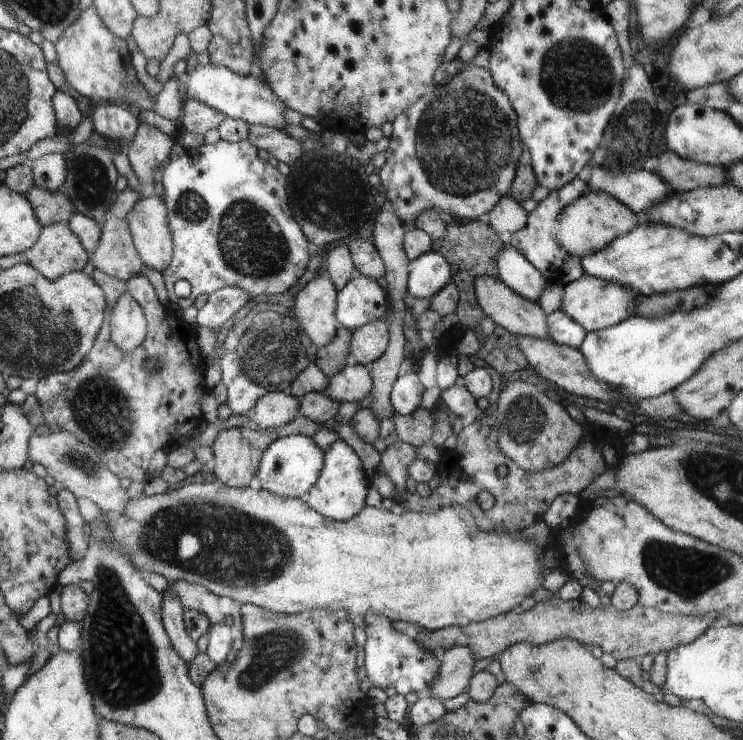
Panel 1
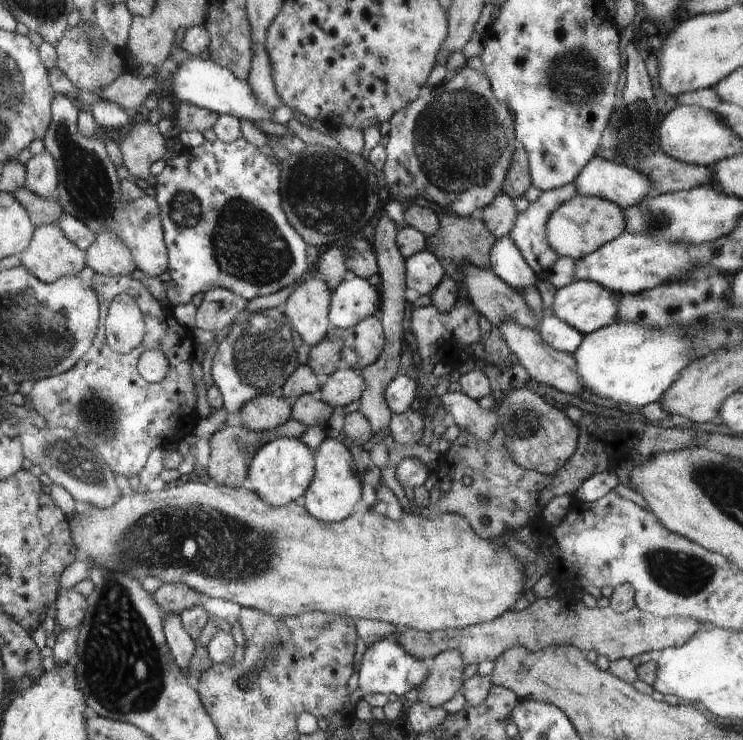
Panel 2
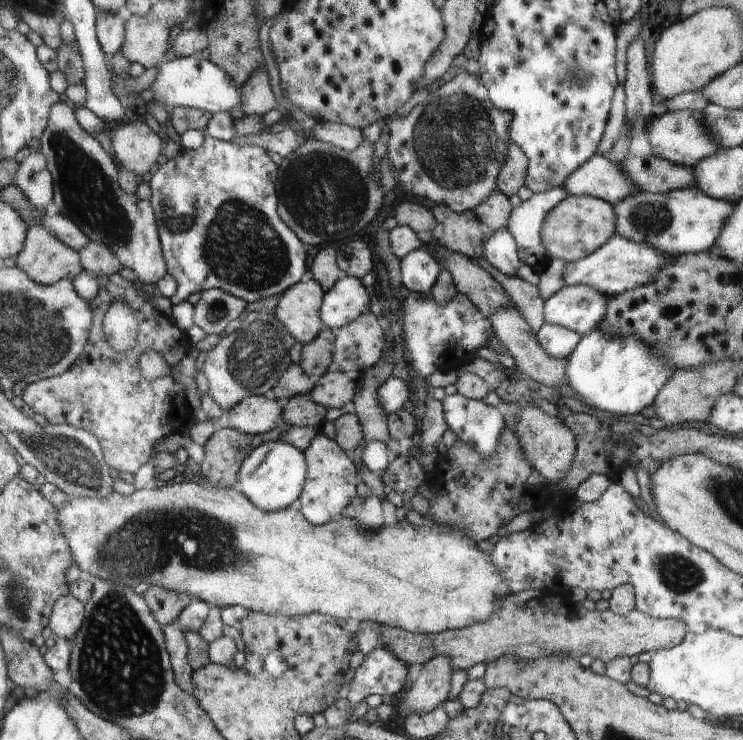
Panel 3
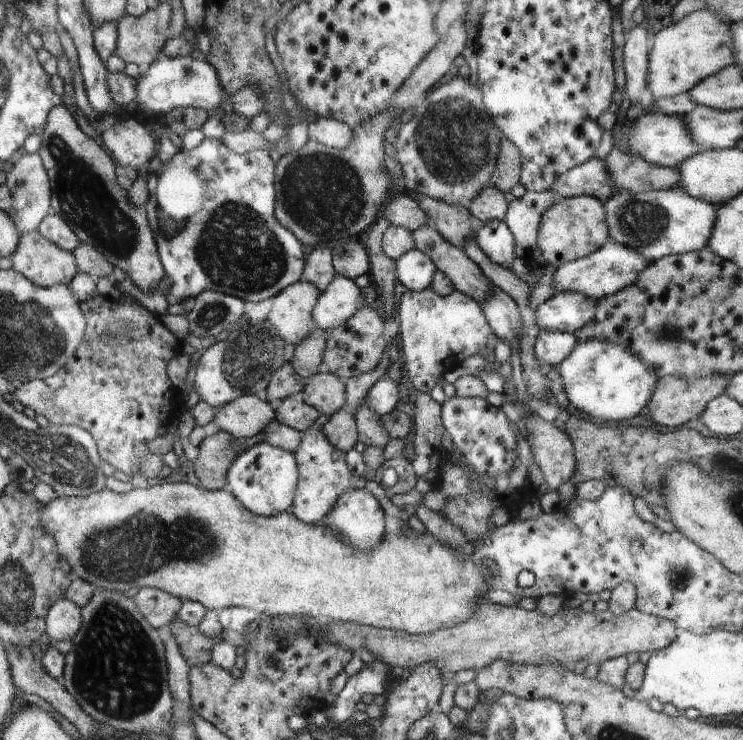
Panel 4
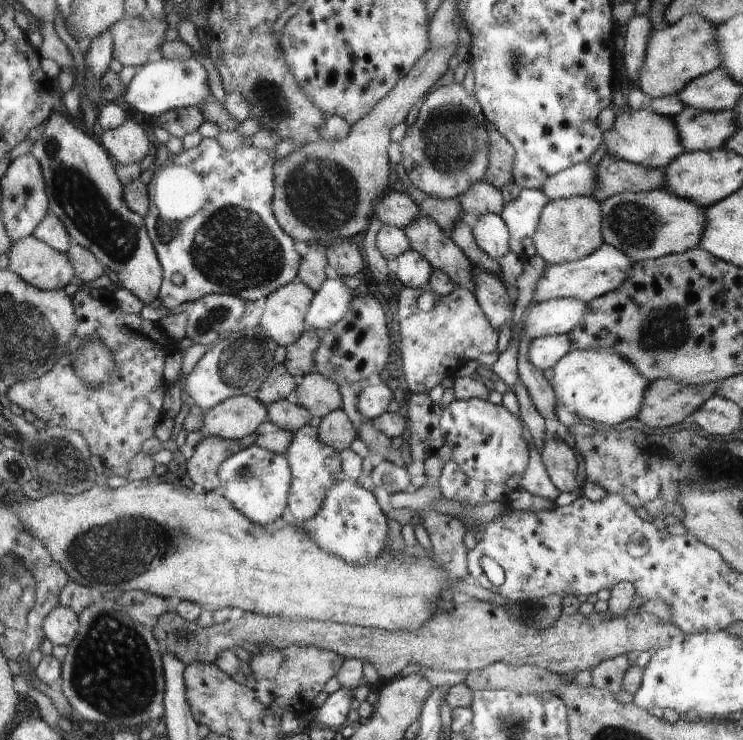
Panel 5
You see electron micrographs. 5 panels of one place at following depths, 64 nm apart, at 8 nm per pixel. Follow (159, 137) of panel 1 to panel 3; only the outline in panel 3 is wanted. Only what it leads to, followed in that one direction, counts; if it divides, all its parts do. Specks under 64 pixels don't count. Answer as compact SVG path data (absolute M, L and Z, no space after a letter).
M126 122L107 132L112 154L128 172L144 174L156 162L162 152L160 138L142 122Z

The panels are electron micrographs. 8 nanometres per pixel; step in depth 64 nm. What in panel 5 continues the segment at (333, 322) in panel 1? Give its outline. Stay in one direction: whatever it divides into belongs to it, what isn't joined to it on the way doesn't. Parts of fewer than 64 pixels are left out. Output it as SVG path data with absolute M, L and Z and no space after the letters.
M291 282L267 296L266 308L260 318L259 326L268 332L270 340L285 347L294 344L308 329L307 312L316 292L310 285Z

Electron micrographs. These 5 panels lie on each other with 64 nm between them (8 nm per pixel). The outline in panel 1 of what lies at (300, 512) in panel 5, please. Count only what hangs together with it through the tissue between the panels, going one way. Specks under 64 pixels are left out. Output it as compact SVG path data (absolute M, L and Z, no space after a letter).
M342 439L336 440L336 444L332 444L325 452L327 453L325 455L327 460L319 482L308 492L305 499L311 508L322 516L335 521L346 522L354 519L363 511L364 498L368 492L368 480L364 476L364 470L362 470L358 456Z

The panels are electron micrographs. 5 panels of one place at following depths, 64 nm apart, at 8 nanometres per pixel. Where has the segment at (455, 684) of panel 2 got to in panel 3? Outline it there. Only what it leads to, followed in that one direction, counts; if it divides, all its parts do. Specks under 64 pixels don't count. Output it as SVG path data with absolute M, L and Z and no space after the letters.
M436 656L423 664L422 672L412 681L410 688L395 702L399 708L401 723L408 712L432 712L442 708L451 689L452 662L446 656Z

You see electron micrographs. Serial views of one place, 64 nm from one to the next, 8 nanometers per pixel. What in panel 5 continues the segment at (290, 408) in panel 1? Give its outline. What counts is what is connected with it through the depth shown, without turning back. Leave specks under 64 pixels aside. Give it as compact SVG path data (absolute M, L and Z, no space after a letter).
M256 396L232 397L204 411L202 429L207 436L220 436L226 440L250 436L260 424L269 420L266 407Z

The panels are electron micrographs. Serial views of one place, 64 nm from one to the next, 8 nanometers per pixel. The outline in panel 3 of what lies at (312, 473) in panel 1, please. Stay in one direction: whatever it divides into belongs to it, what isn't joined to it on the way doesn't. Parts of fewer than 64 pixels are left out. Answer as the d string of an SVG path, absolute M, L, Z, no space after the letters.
M284 440L268 441L260 444L252 454L244 460L239 479L232 488L248 496L252 504L262 508L264 512L274 512L290 507L307 486L309 465L305 453L288 444Z

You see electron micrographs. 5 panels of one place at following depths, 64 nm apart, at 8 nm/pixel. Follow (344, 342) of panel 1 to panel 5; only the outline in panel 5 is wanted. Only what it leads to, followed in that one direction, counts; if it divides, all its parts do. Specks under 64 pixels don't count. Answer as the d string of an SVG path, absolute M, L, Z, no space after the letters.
M308 328L294 344L288 346L287 363L284 364L288 374L299 379L312 373L314 368L314 352L320 346L320 332Z

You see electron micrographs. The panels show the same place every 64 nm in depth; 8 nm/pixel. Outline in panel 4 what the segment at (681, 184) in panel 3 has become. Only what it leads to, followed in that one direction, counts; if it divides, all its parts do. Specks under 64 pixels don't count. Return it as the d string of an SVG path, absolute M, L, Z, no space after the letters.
M616 145L605 161L619 190L639 193L668 190L680 185L680 172L676 168L656 166L642 156L620 151Z

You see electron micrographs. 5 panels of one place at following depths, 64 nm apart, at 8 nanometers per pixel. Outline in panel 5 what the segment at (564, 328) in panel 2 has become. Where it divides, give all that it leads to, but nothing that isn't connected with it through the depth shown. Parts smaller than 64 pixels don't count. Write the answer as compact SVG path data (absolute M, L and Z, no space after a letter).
M568 334L546 335L535 338L528 346L528 360L534 368L552 368L573 349Z

